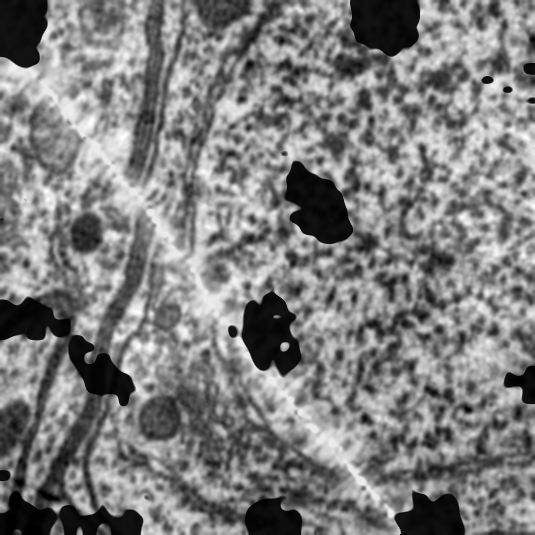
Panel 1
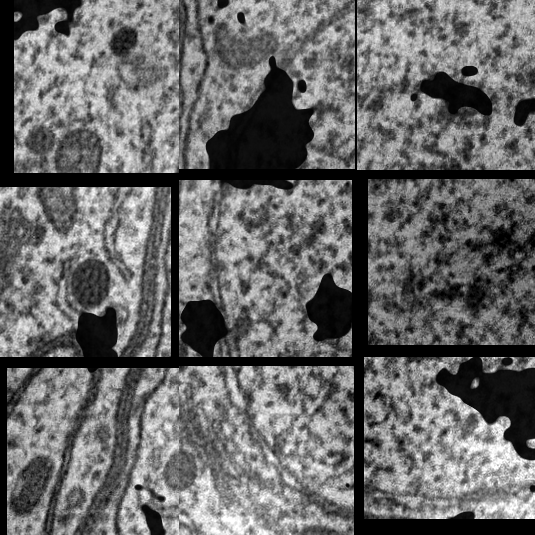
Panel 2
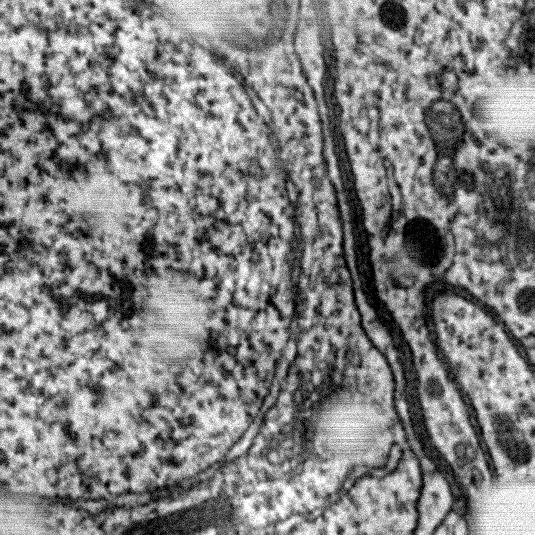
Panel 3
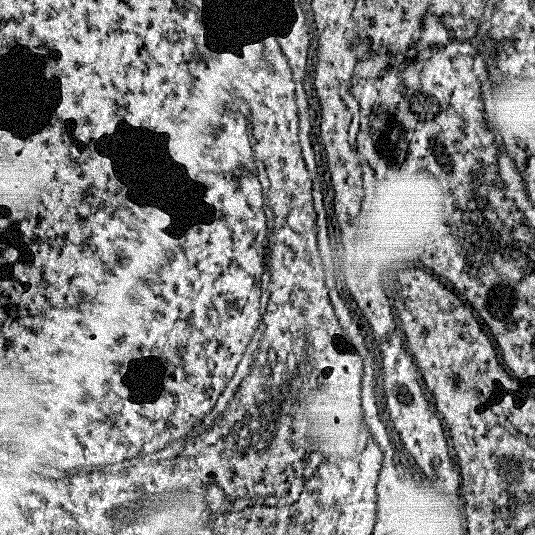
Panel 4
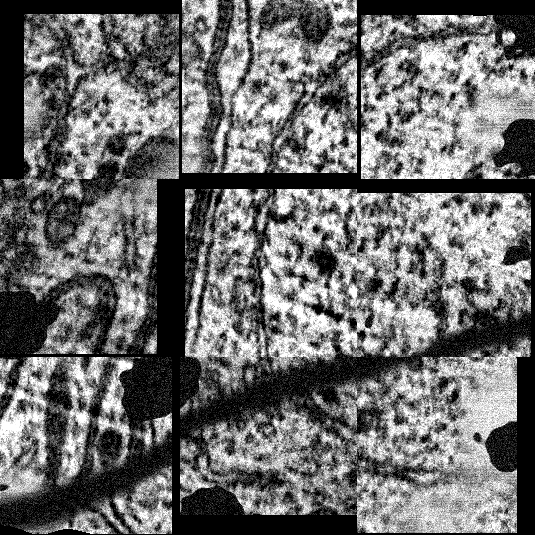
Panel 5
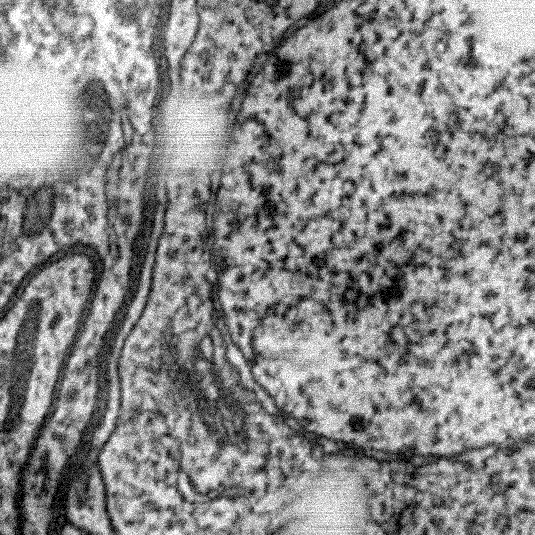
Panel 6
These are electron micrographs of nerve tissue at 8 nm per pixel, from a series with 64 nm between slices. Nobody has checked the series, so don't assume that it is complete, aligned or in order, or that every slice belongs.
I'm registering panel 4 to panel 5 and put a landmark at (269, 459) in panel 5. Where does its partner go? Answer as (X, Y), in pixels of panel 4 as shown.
(226, 478)

